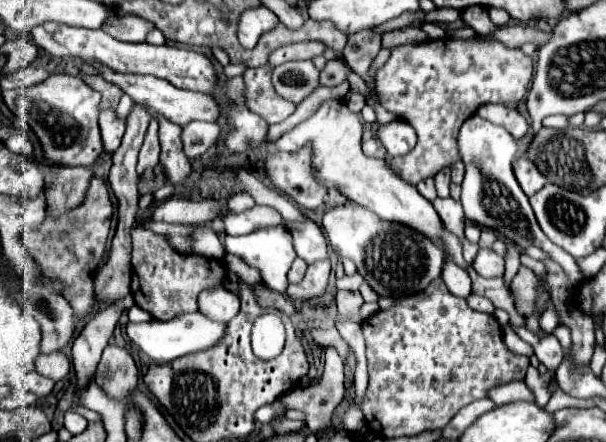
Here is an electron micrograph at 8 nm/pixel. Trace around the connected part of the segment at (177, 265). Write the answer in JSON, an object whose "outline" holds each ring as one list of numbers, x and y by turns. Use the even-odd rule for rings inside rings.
{"outline":[[133,228,131,264,131,294,135,296,135,304,157,320,173,320,181,314,197,312,197,296,201,290,225,286,229,282,227,268,223,268,219,260,197,254,179,254,165,238,159,238,159,234,147,232,143,228]]}

